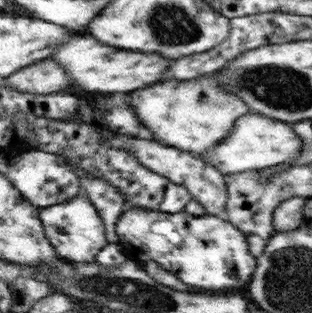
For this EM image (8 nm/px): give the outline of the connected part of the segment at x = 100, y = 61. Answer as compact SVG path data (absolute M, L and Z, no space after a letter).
M73 37L53 55L57 63L61 63L75 85L91 93L117 93L117 91L137 91L141 87L149 87L159 83L169 71L171 61L161 55L147 55L137 51L123 51L117 47L107 47L95 37Z

